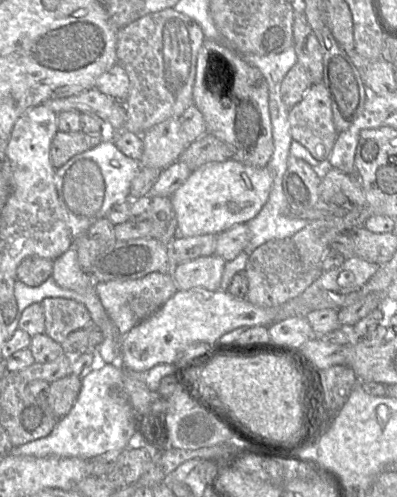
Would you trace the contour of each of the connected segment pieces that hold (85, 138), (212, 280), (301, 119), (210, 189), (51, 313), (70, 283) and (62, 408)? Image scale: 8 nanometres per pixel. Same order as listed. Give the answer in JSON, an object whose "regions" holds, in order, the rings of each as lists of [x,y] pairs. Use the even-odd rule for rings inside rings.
{"regions":[[[[58,131],[50,145],[50,160],[55,169],[63,166],[77,154],[97,146],[104,138],[100,135],[88,135],[82,131]]],[[[219,255],[202,256],[177,264],[171,275],[178,290],[201,287],[209,291],[220,290],[226,261]]],[[[322,82],[313,83],[302,100],[288,114],[292,139],[304,146],[320,163],[326,163],[337,138],[329,93]]],[[[235,159],[205,164],[194,170],[172,194],[178,236],[218,235],[253,219],[267,202],[272,187],[268,167],[256,168]]],[[[62,297],[45,298],[41,306],[44,314],[44,333],[59,344],[74,330],[92,324],[85,305],[75,300]]],[[[72,246],[53,260],[51,277],[61,288],[73,290],[78,294],[84,294],[94,288],[94,280],[81,270],[77,253]]],[[[68,375],[50,383],[46,396],[49,407],[60,419],[72,409],[81,389],[82,379],[77,375]]]]}

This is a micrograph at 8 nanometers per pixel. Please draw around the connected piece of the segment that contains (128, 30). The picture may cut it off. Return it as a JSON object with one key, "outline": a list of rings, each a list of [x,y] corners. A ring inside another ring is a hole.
{"outline":[[[174,8],[147,14],[119,29],[117,64],[126,71],[130,81],[129,94],[123,102],[127,113],[125,129],[142,136],[152,126],[164,120],[180,118],[185,110],[193,105],[197,56],[205,39],[197,22]]]}

